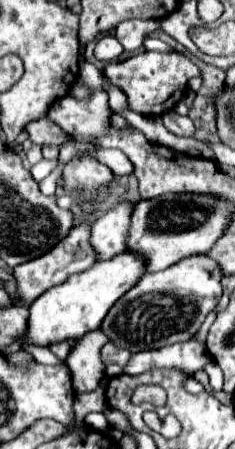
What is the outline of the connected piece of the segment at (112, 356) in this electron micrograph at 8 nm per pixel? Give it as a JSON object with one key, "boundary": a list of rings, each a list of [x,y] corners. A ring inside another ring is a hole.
{"boundary":[[[108,342],[108,344],[104,344],[104,346],[102,346],[102,352],[100,352],[100,356],[102,356],[102,362],[104,362],[104,366],[110,366],[110,364],[124,366],[124,364],[128,362],[128,358],[132,356],[132,352],[128,352],[128,350],[122,350],[122,348],[118,348],[118,346],[112,346],[112,344]]]}

